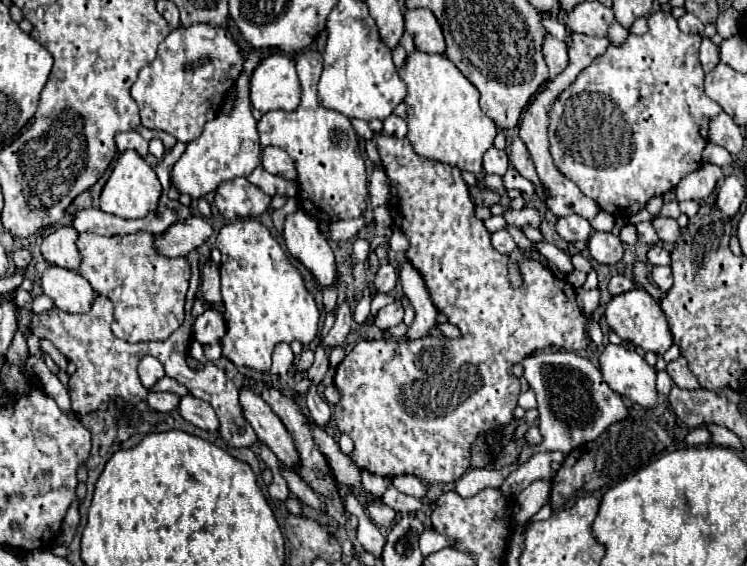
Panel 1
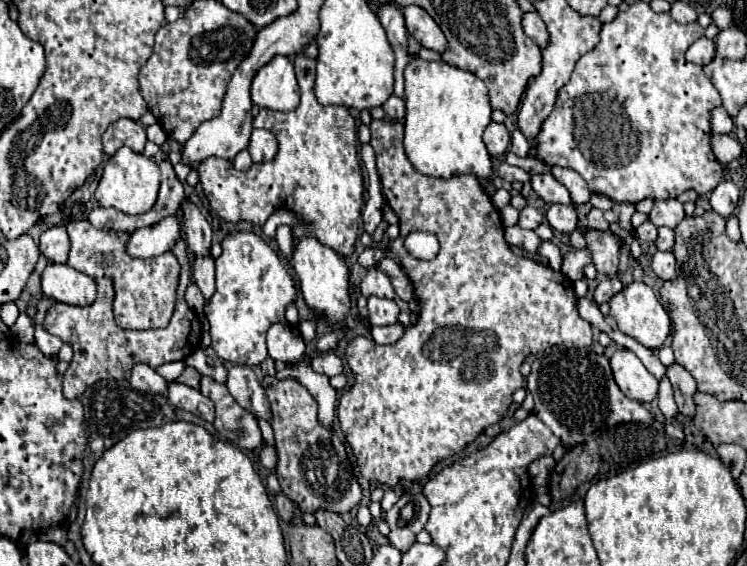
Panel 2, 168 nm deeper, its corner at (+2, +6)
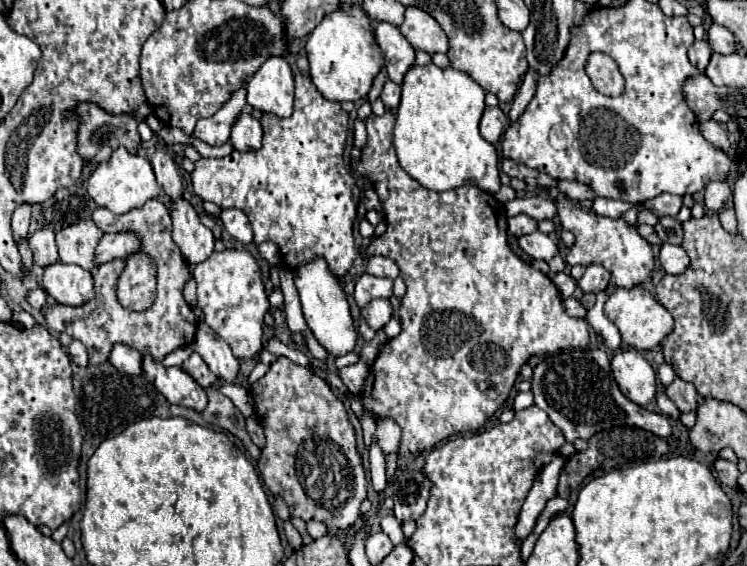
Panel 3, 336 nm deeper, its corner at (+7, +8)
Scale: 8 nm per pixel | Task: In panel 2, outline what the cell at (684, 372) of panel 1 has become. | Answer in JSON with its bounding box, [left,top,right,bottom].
[667,364,697,416]

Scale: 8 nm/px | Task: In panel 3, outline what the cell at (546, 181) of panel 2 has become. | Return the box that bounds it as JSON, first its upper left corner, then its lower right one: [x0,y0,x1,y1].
[548,188,654,288]

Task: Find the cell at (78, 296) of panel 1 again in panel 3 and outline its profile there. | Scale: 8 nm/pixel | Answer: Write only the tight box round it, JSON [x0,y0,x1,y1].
[42,262,94,306]

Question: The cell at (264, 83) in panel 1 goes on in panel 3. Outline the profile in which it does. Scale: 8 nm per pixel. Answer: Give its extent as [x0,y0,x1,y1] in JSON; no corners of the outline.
[246,56,294,118]

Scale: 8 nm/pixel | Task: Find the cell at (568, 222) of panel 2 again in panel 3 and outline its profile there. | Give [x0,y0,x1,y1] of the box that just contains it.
[505,196,558,222]

